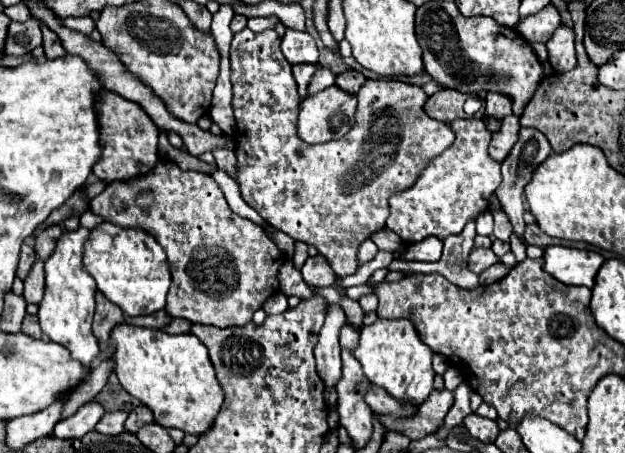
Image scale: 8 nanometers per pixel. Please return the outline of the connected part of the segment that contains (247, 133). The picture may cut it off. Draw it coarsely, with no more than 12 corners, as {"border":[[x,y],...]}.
{"border":[[274,29],[234,33],[242,199],[336,275],[454,143],[422,85],[368,79],[308,145]]}

